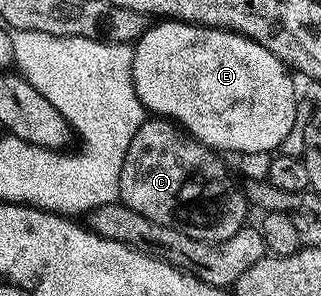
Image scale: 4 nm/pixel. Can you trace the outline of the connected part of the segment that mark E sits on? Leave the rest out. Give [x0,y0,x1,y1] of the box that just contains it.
[132,20,298,155]

